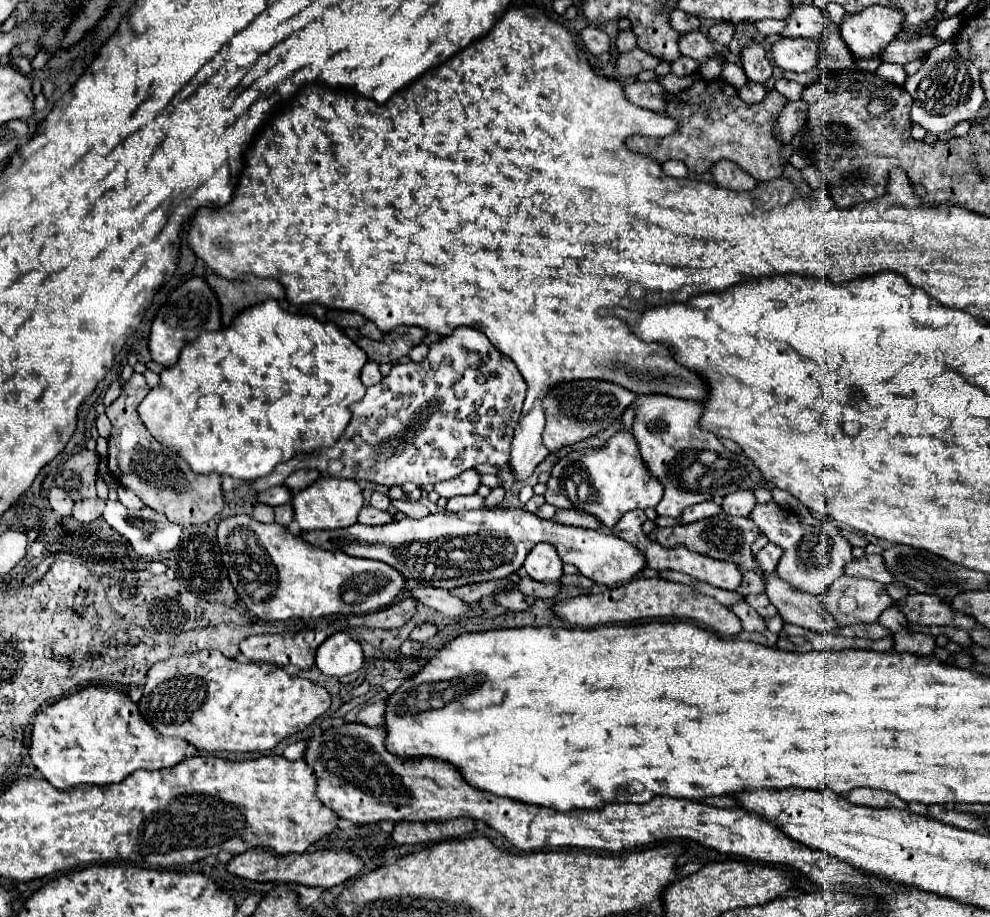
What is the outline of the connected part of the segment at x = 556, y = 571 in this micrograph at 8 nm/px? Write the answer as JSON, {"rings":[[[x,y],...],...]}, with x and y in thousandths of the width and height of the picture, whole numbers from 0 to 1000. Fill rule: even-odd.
{"rings":[[[544,592],[536,599],[528,618],[536,631],[548,636],[561,636],[569,627],[569,612],[565,610],[561,597],[551,592]]]}

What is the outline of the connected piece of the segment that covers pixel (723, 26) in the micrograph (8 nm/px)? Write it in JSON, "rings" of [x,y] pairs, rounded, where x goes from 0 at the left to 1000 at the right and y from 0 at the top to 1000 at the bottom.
{"rings":[[[724,25],[716,32],[716,40],[726,49],[736,49],[736,45],[740,43],[740,36],[742,36],[742,29],[738,25]]]}

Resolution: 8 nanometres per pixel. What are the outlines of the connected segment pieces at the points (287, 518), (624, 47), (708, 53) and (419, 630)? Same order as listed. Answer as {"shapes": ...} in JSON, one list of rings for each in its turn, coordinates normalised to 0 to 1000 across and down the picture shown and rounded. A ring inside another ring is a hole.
{"shapes":[[[[282,551],[282,553],[278,553],[278,568],[282,573],[292,573],[296,568],[296,553],[294,551]]],[[[631,34],[631,36],[625,36],[623,38],[623,45],[621,45],[625,58],[633,58],[637,53],[643,51],[643,38],[639,34]]],[[[708,34],[690,38],[690,43],[686,45],[686,53],[690,60],[694,60],[706,69],[712,69],[714,64],[720,64],[720,62],[730,62]]],[[[427,679],[427,682],[423,682],[423,684],[419,684],[419,686],[415,688],[415,697],[417,697],[417,699],[423,699],[423,701],[429,701],[429,699],[433,699],[435,695],[439,695],[439,690],[441,690],[441,684],[439,684],[439,682]]]]}

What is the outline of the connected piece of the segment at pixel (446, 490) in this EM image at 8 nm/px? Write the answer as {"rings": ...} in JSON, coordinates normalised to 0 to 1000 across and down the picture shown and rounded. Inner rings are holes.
{"rings":[[[472,514],[468,518],[464,518],[464,522],[441,527],[439,535],[443,538],[443,542],[456,544],[462,540],[480,540],[484,529],[486,529],[486,518],[482,514]]]}

